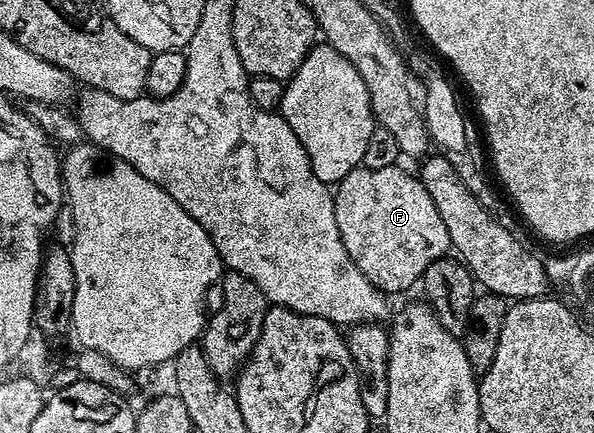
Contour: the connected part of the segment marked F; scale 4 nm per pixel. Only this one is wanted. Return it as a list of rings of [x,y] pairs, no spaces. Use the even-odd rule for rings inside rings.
[[[403,166],[385,170],[355,168],[339,181],[333,195],[337,230],[341,230],[341,242],[345,242],[349,258],[384,294],[407,292],[414,284],[416,287],[427,267],[452,251],[449,230],[441,222],[429,190],[425,190],[418,175],[410,176]]]

